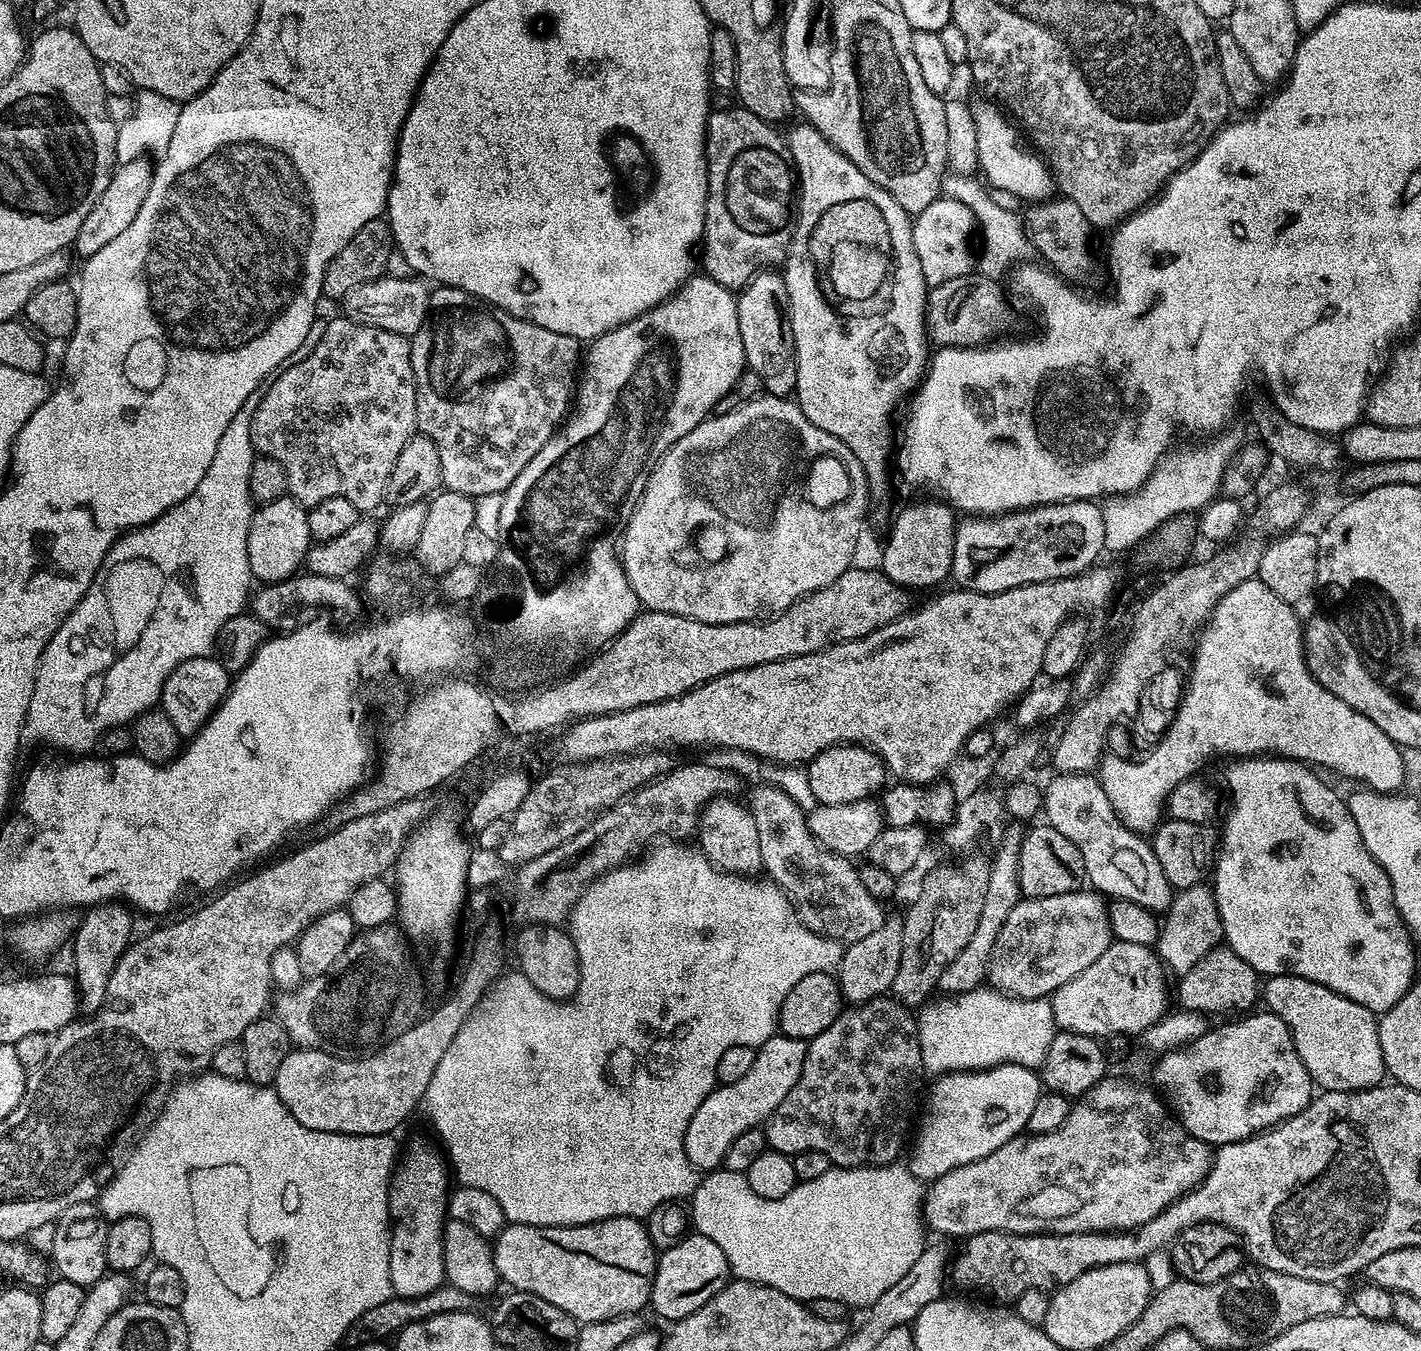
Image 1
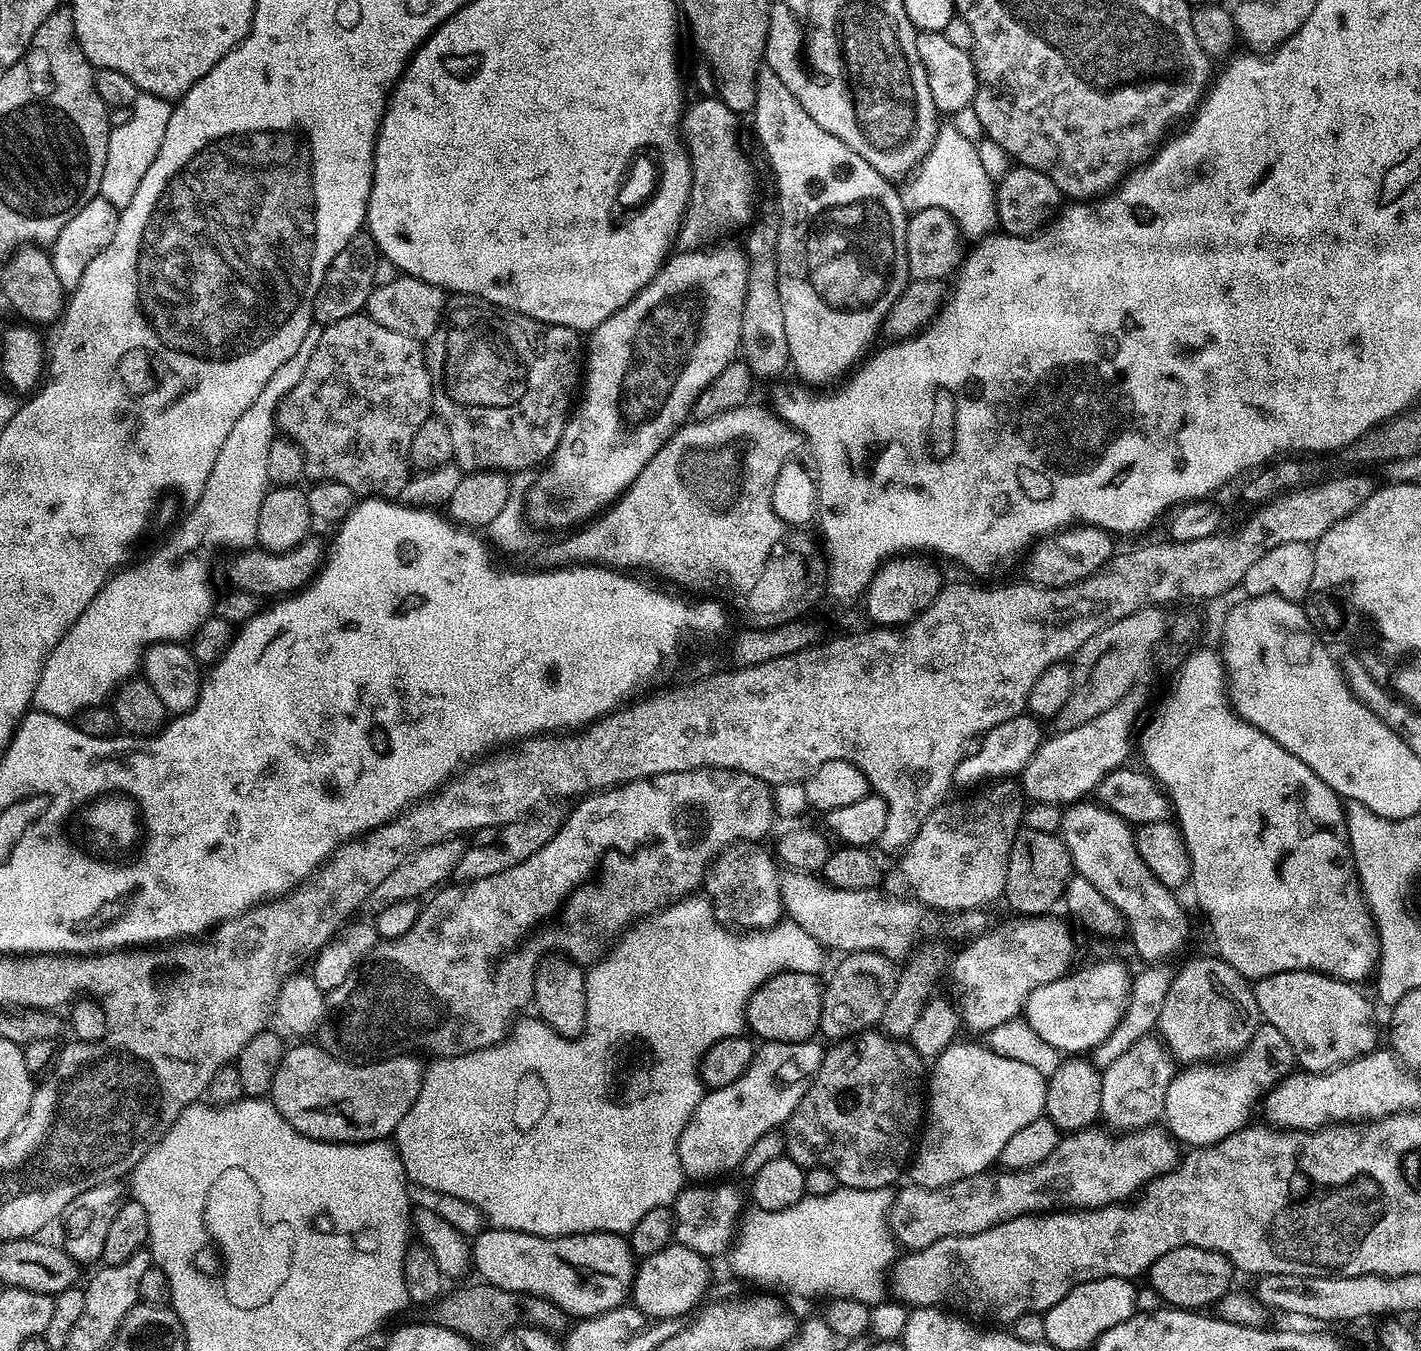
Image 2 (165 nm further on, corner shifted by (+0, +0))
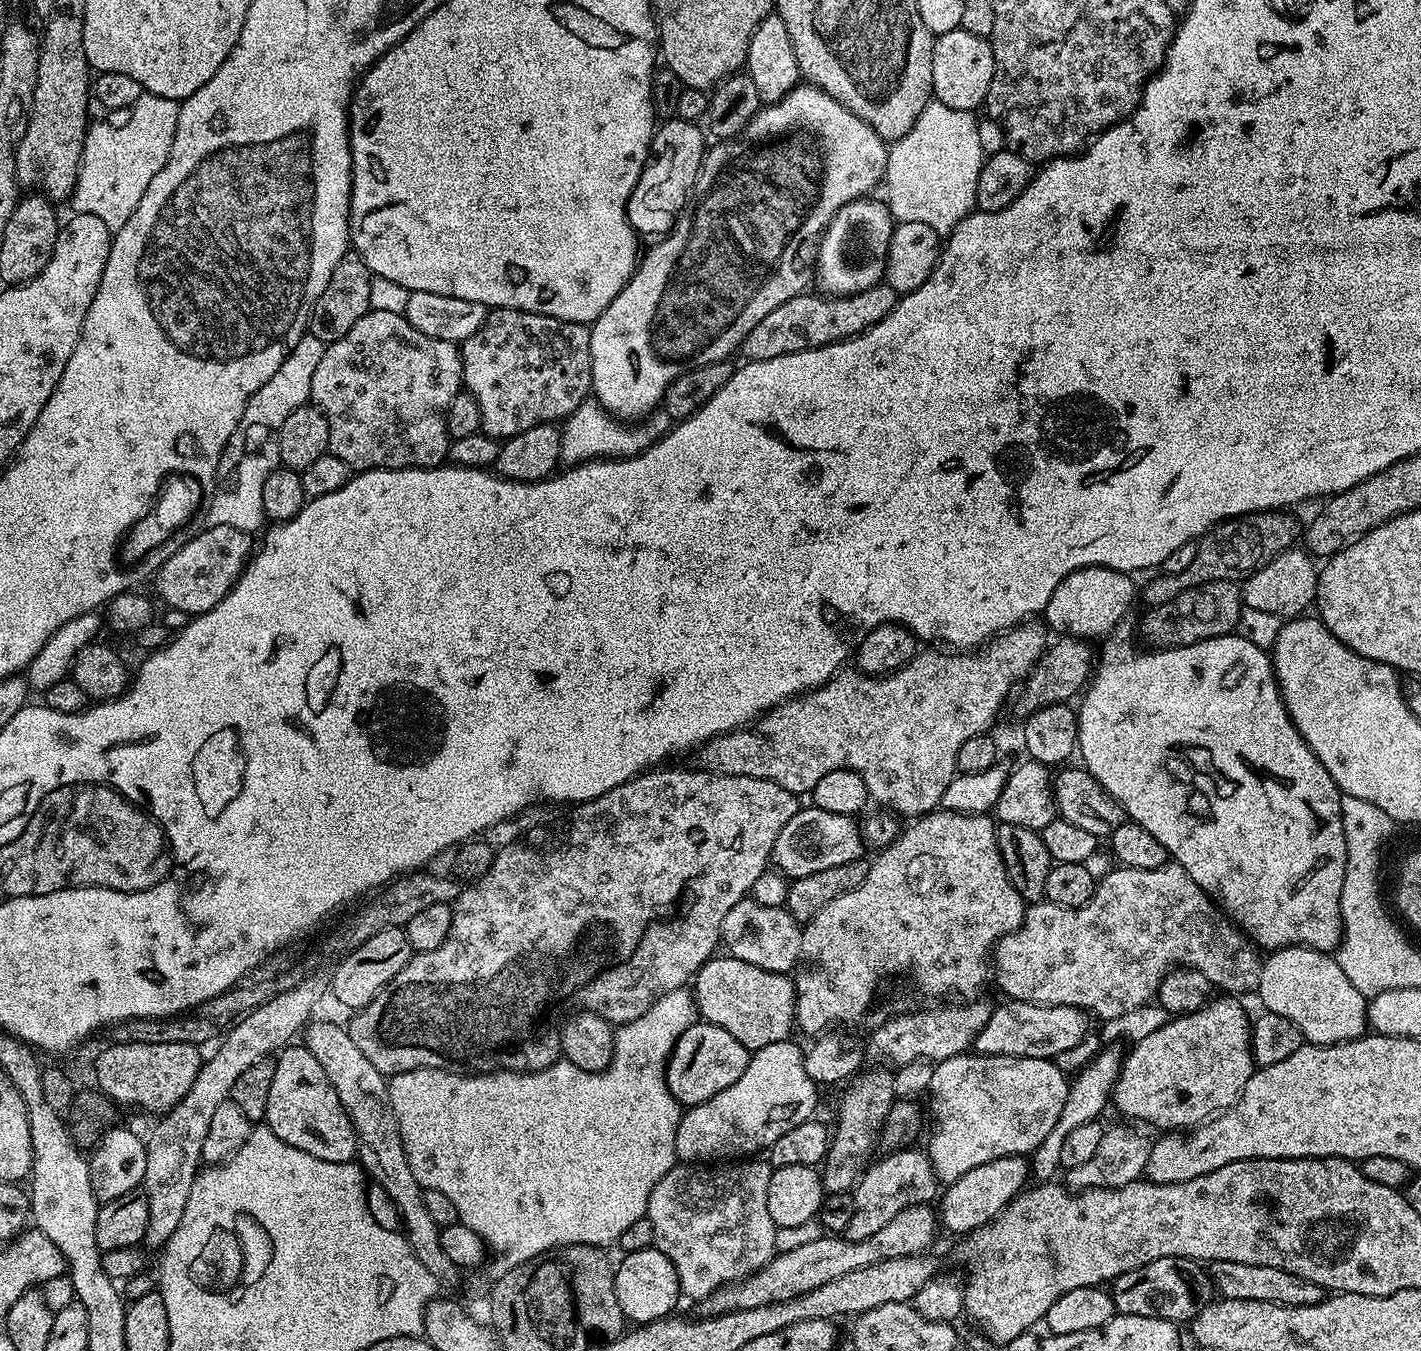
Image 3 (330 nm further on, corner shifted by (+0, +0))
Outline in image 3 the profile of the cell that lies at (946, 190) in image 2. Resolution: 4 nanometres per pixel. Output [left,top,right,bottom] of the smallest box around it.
[882,98,986,234]

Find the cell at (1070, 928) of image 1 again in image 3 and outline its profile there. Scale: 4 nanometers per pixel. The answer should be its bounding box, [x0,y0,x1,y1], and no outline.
[867,998,993,1066]

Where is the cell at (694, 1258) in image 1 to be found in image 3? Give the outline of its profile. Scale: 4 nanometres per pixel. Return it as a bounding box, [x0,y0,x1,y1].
[614,1246,682,1326]

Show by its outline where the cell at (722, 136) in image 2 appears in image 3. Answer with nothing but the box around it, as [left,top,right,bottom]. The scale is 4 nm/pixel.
[628,118,706,241]

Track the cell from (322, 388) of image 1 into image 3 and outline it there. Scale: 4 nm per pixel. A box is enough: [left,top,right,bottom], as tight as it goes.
[310,310,464,472]

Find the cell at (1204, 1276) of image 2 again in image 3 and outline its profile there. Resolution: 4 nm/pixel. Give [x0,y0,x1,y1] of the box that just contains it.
[1110,1258,1214,1322]

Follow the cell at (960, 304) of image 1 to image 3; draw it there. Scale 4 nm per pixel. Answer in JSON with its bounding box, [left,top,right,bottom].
[742,282,898,361]

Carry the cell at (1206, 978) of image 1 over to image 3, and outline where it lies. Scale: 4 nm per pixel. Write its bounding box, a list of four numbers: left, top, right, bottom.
[1111,994,1254,1130]

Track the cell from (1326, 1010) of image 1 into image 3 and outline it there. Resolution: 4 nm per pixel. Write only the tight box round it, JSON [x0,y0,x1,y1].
[1258,944,1369,1044]

